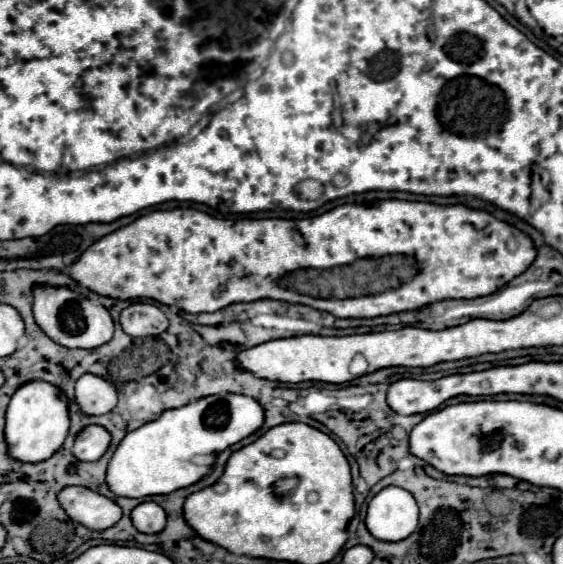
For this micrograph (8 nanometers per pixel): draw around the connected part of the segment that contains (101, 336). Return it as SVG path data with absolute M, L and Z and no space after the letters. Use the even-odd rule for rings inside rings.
M34 285L32 287L34 297L34 319L38 327L56 343L76 349L94 349L104 343L108 343L114 335L114 321L106 307L94 305L84 295L60 285L60 287L46 287L46 285Z

